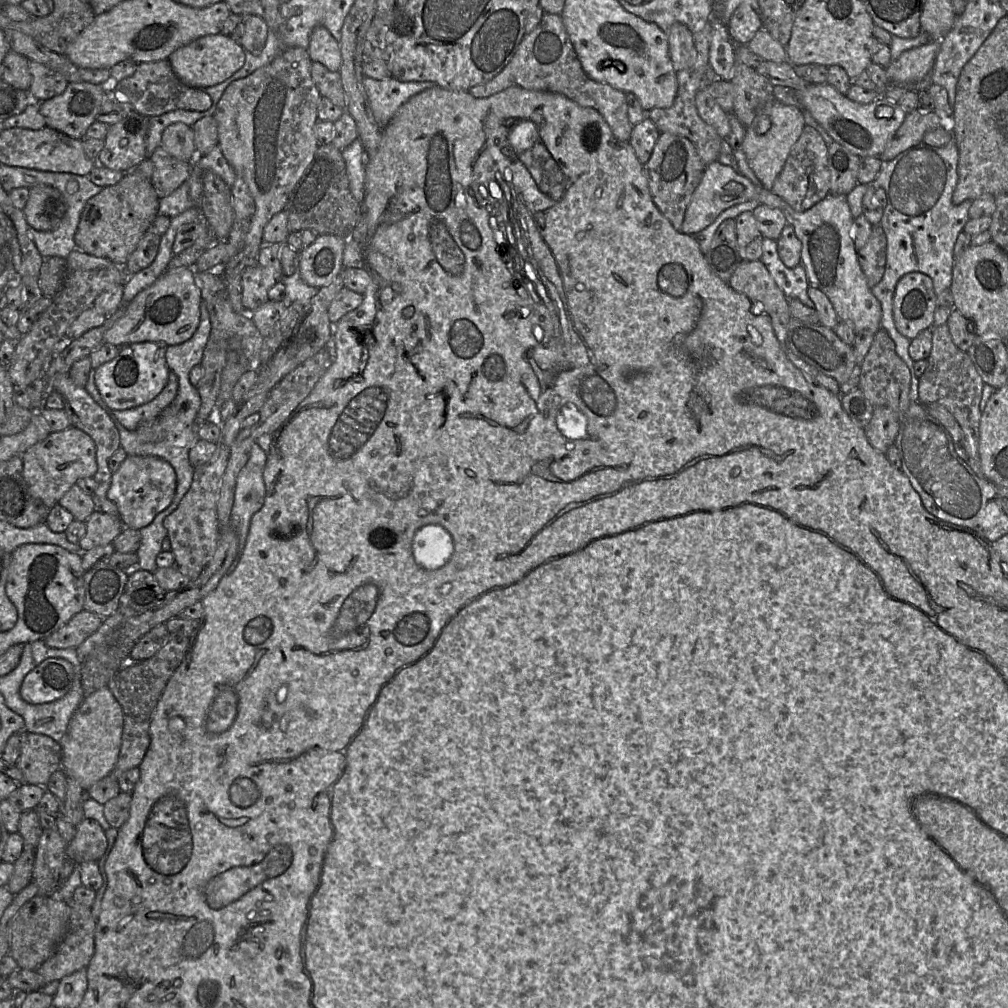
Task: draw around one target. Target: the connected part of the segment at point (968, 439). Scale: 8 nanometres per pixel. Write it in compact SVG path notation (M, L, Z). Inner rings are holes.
M947 324L938 327L932 327L932 349L928 356L928 365L924 373L919 377L918 395L919 402L922 404L935 403L944 406L959 423L965 439L965 450L968 457L968 464L972 470L979 476L984 477L979 458L979 425L982 411L980 402L982 398L984 381L977 372L970 356L967 352L960 350L952 341Z

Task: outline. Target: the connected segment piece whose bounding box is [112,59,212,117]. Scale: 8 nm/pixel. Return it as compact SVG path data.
M169 59L137 64L132 76L112 83L117 94L133 105L141 115L160 116L175 110L205 111L212 105L212 99L203 89L184 84L175 74Z

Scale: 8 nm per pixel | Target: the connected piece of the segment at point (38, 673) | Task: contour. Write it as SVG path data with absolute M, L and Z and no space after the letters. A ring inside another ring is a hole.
M48 658L24 678L20 695L30 704L43 704L60 699L69 692L77 669L62 658Z

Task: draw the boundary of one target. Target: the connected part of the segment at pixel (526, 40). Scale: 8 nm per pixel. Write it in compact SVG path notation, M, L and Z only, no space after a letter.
M544 13L539 25L525 35L503 70L490 81L471 87L468 92L476 98L484 98L514 86L562 94L580 106L591 107L602 115L617 139L630 140L633 124L628 116L626 93L597 82L584 72L559 14Z

